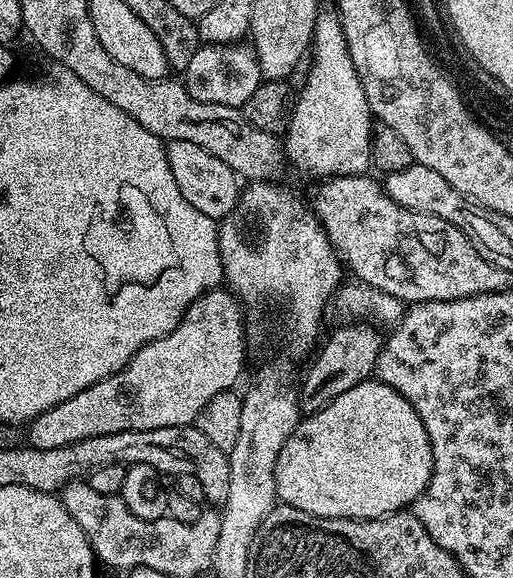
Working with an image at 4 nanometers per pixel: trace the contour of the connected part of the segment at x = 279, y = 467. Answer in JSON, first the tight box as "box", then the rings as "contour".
{"box":[275,379,433,521],"contour":[[[368,379],[345,391],[345,395],[337,395],[337,399],[321,411],[300,420],[281,447],[281,455],[277,455],[275,495],[282,504],[297,507],[297,511],[309,511],[309,515],[372,521],[414,506],[425,491],[433,470],[431,444],[421,415],[413,411],[405,395],[393,391],[393,387],[383,381]]]}

